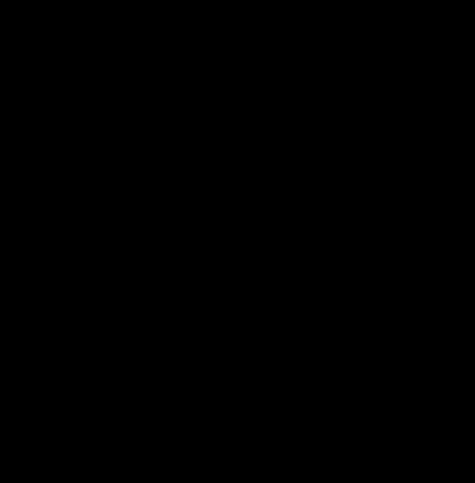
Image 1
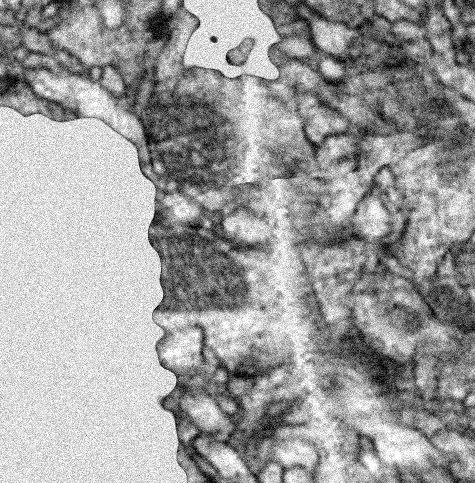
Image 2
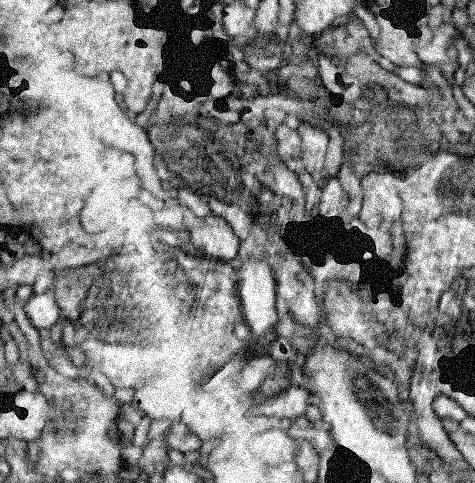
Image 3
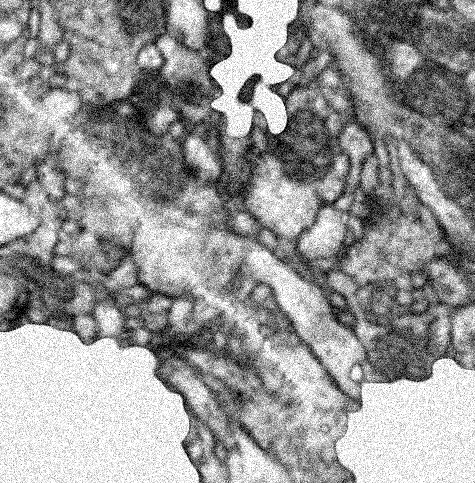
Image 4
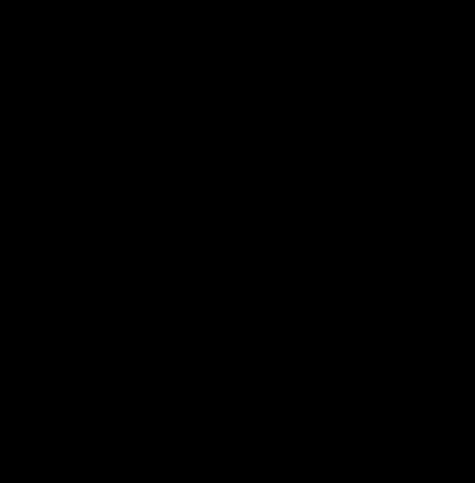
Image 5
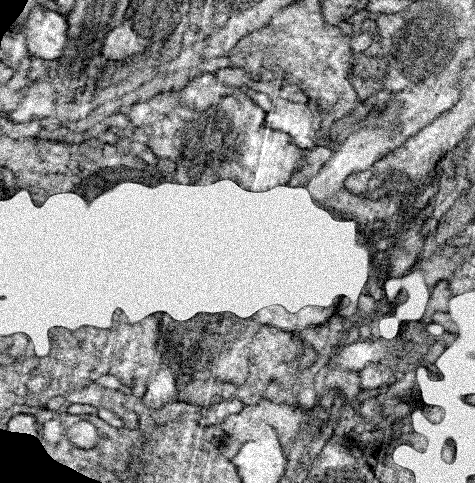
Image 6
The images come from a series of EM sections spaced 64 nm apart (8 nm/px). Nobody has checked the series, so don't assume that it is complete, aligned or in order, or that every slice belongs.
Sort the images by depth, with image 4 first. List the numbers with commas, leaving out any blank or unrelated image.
4, 6, 2, 3

